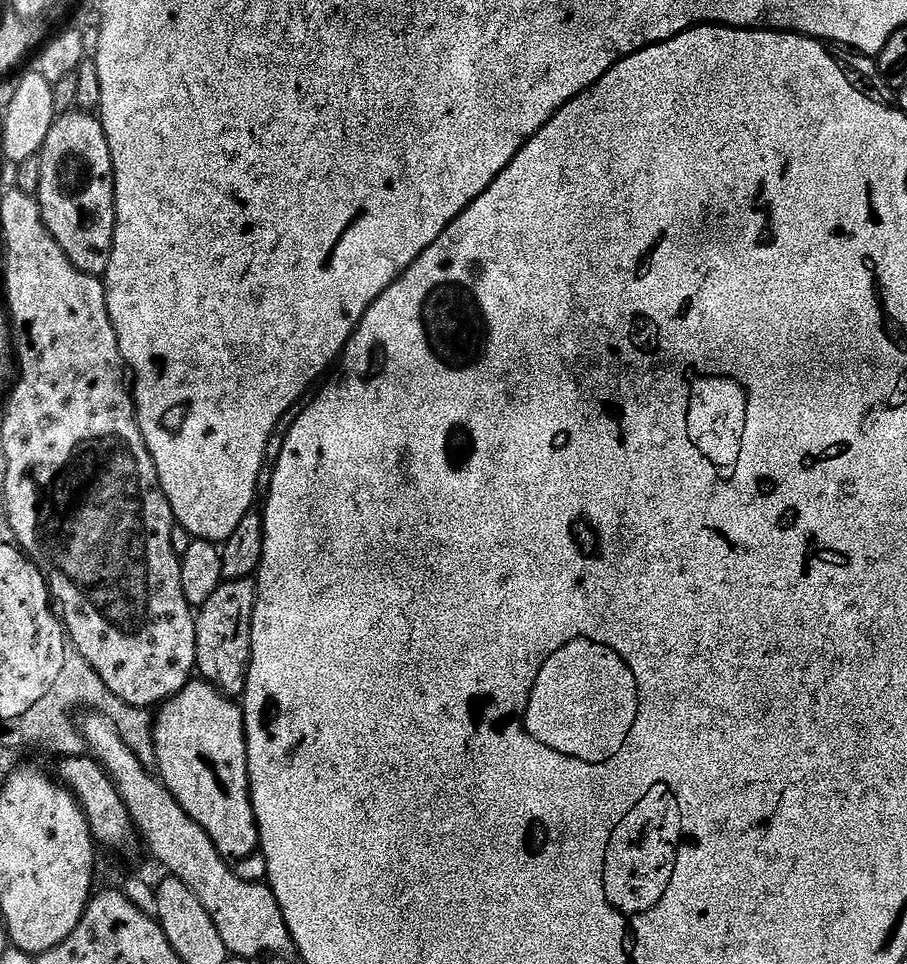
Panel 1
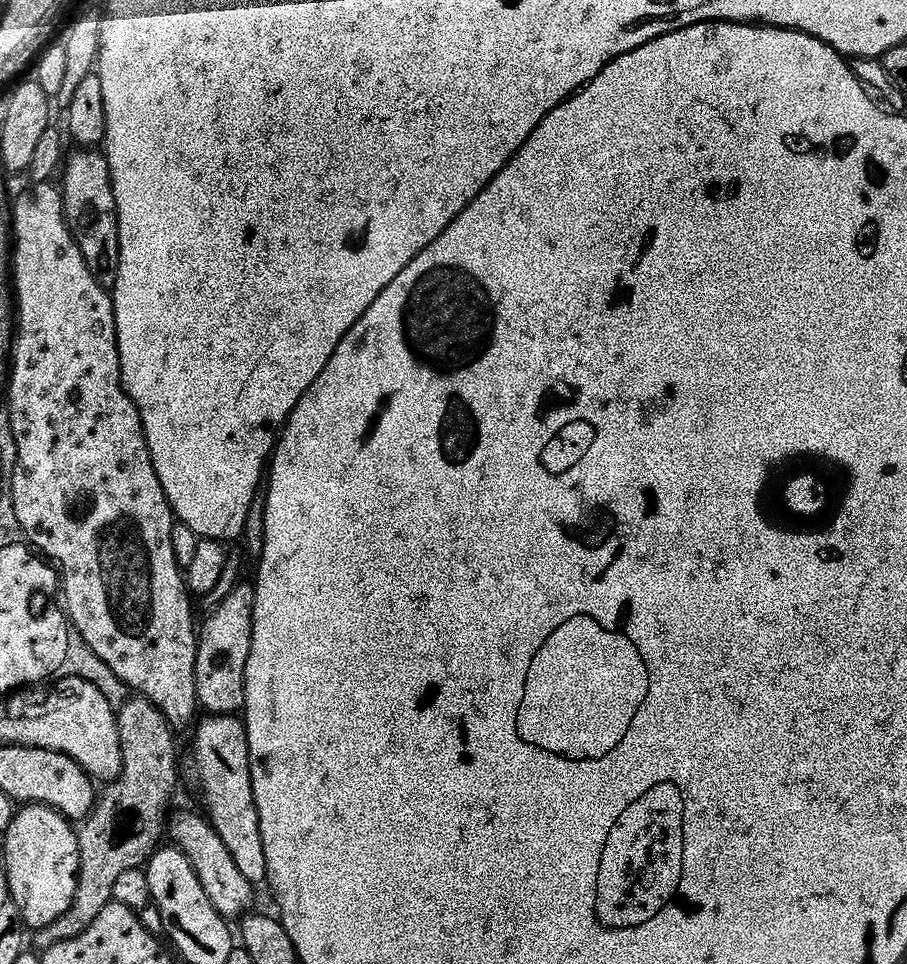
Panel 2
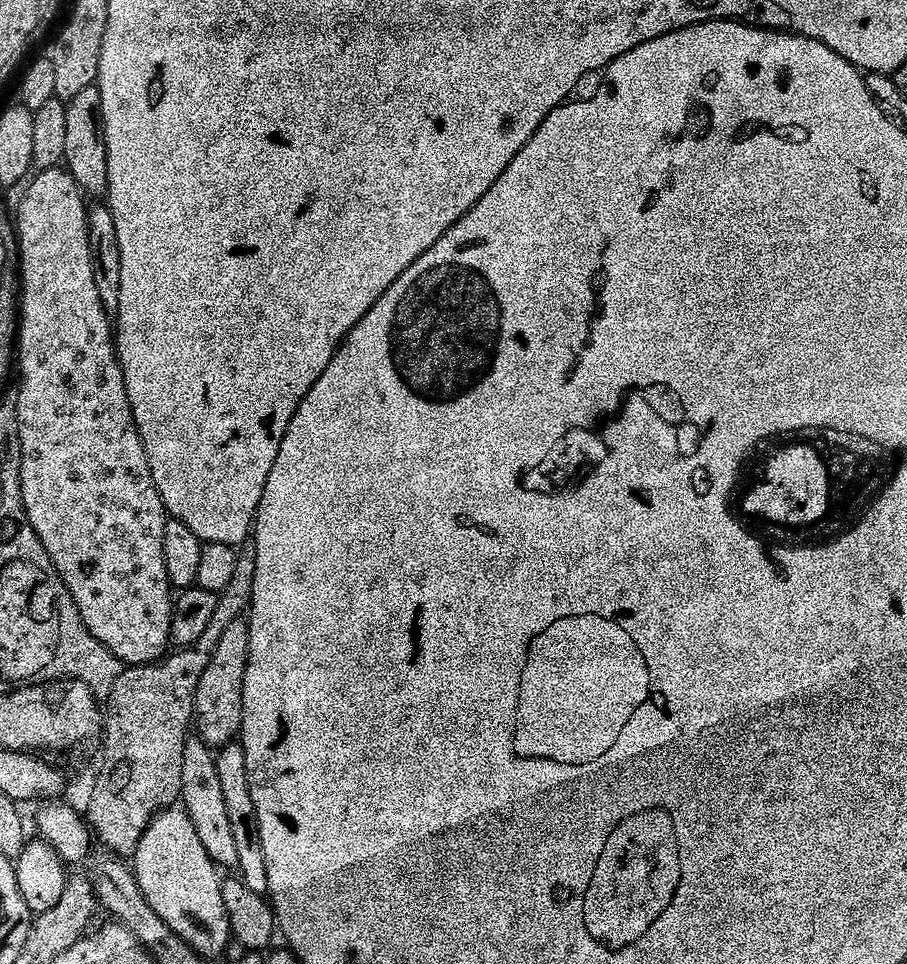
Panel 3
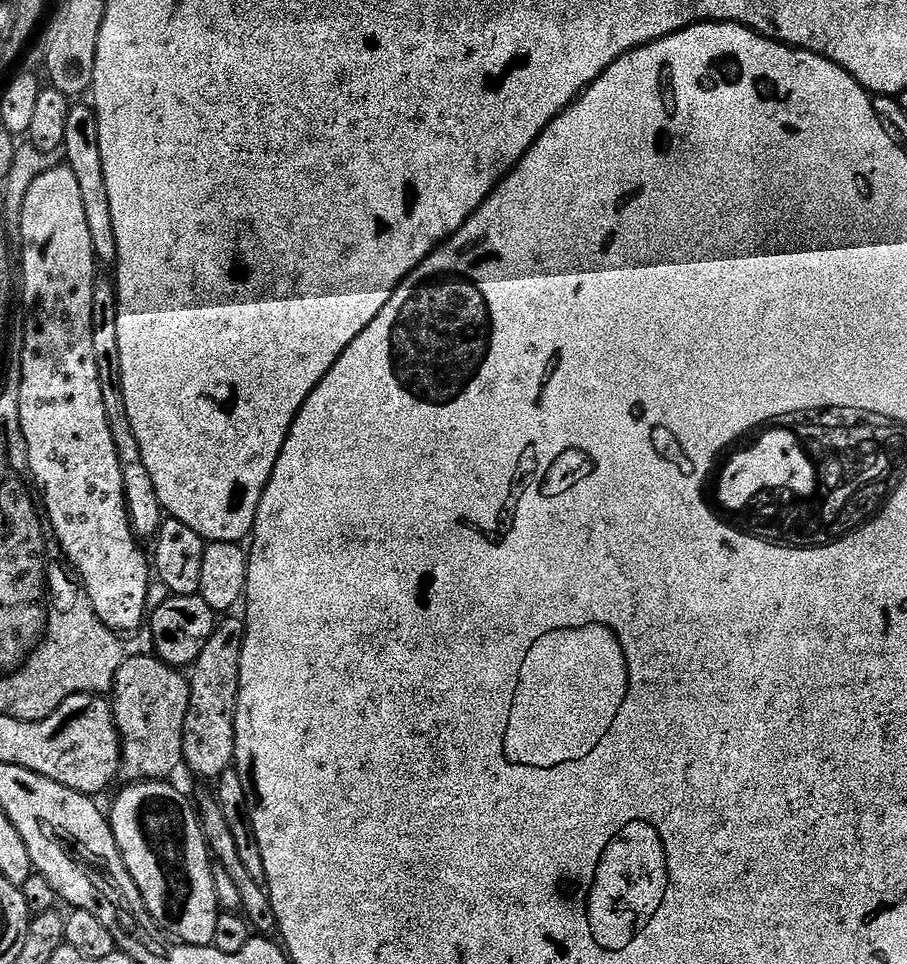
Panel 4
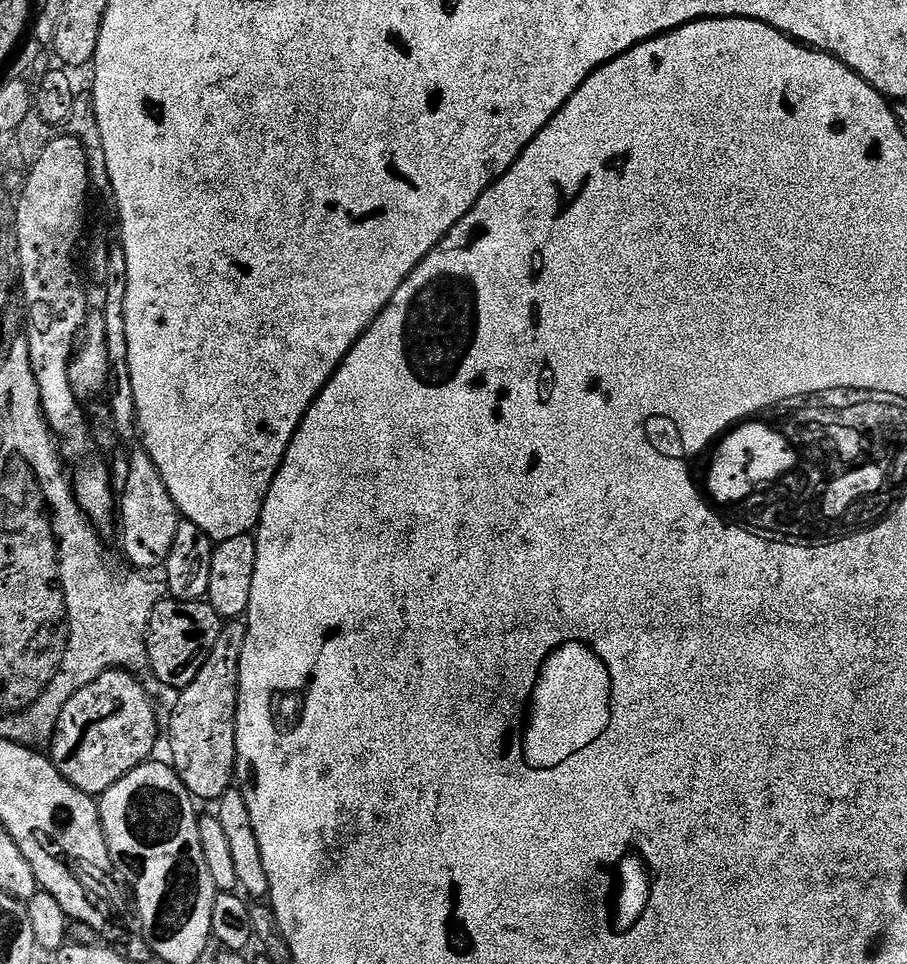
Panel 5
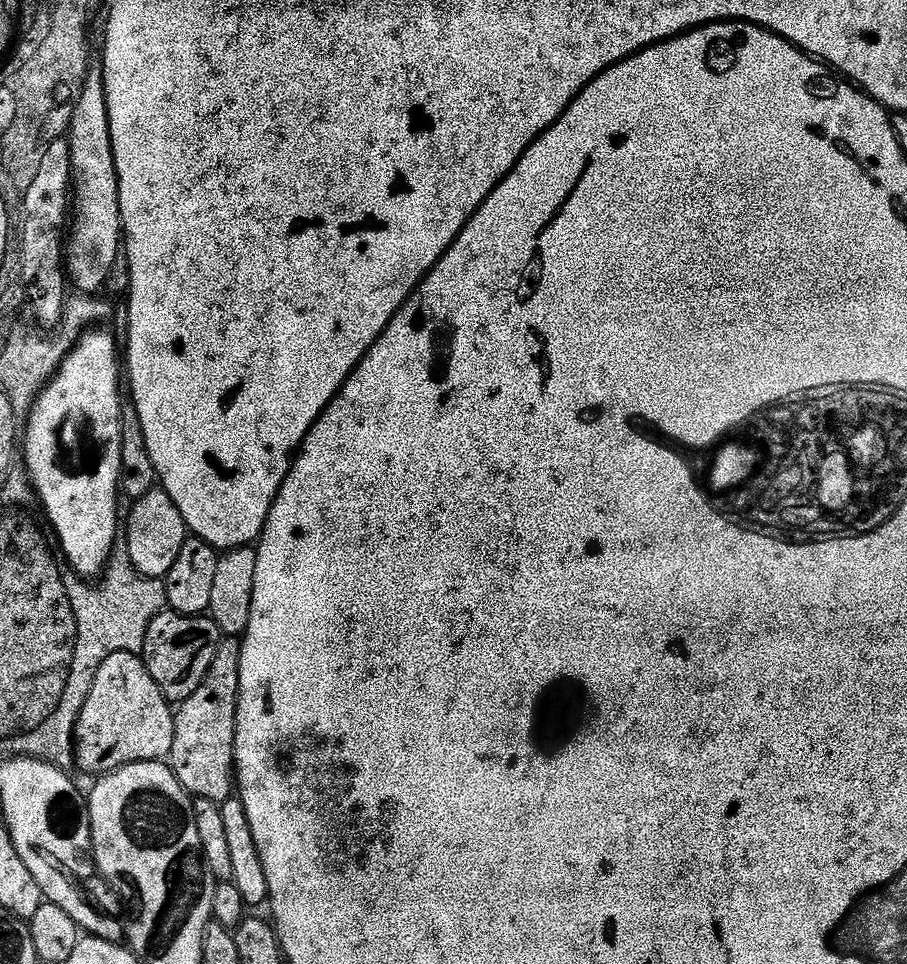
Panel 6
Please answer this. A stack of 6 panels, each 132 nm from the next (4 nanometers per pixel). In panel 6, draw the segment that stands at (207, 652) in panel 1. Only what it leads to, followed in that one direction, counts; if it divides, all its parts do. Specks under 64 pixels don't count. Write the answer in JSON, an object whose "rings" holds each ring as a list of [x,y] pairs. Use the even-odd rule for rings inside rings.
{"rings":[[[236,638],[221,639],[210,668],[201,684],[175,709],[174,744],[170,767],[189,796],[196,800],[213,800],[221,805],[234,796],[234,769],[236,767],[236,707],[240,689],[240,646]]]}

